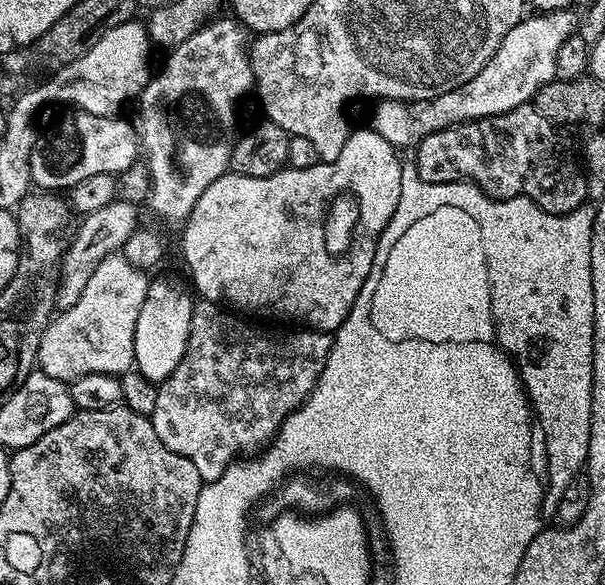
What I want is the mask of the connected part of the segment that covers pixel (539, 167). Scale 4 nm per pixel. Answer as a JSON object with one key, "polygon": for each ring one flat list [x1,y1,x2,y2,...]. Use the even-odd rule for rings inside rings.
{"polygon":[[528,104,513,108,503,115,491,115,475,121,460,122,458,126,451,126,448,130,438,130,425,136,414,147,413,165,419,173,419,178,426,182,454,182,466,180,473,182,487,193,487,197,527,198,538,204,542,210,550,214,568,214,588,201,586,176,581,165,577,146,571,143,566,129,550,122,541,112,537,112,534,105]]}

